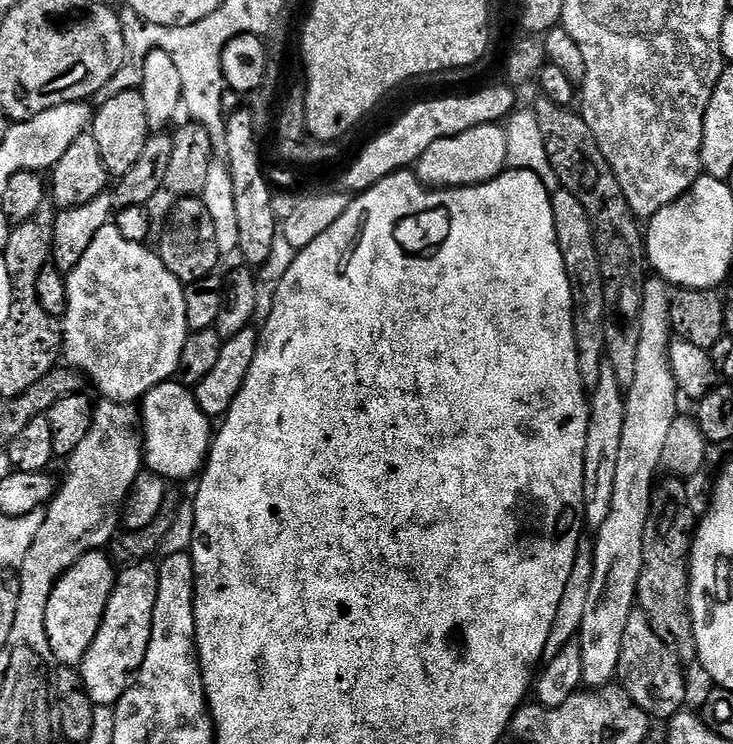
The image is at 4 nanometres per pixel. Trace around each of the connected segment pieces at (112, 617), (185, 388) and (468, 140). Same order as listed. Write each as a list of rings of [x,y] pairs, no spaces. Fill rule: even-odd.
[[[155,563],[127,565],[117,575],[116,588],[112,592],[110,602],[106,606],[106,614],[102,618],[102,626],[98,626],[98,634],[86,650],[86,658],[78,665],[80,680],[84,689],[92,699],[93,705],[114,706],[126,694],[126,690],[136,679],[136,671],[142,666],[146,658],[146,650],[150,646],[150,630],[154,622],[154,602],[158,602],[158,568]]]
[[[169,382],[150,389],[142,401],[142,447],[147,471],[158,474],[165,482],[195,477],[203,469],[212,446],[212,424],[189,385]]]
[[[499,123],[476,126],[457,136],[442,138],[429,146],[414,165],[416,176],[429,188],[469,188],[485,184],[507,168],[506,134]]]

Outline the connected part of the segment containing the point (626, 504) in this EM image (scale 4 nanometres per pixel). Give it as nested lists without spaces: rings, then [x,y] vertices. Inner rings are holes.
[[[649,277],[644,283],[643,304],[639,318],[639,338],[638,338],[638,367],[634,382],[626,390],[626,422],[622,426],[622,447],[618,449],[618,478],[614,478],[614,502],[610,514],[606,514],[606,522],[602,522],[600,529],[595,531],[593,548],[593,577],[590,583],[590,596],[587,599],[586,614],[583,615],[580,632],[578,635],[578,643],[580,645],[580,654],[582,656],[582,680],[589,689],[595,690],[605,688],[606,685],[613,683],[617,679],[616,671],[618,670],[618,658],[622,654],[622,634],[626,634],[626,621],[630,618],[632,609],[637,607],[636,591],[638,590],[638,574],[642,574],[642,538],[646,534],[646,518],[650,518],[650,510],[652,509],[652,493],[654,485],[657,483],[658,477],[656,472],[661,469],[662,450],[665,449],[665,439],[668,437],[670,426],[678,416],[676,410],[676,396],[678,397],[678,389],[674,382],[674,374],[670,366],[670,358],[668,357],[668,345],[672,340],[671,324],[669,320],[669,302],[671,300],[670,288],[667,281],[661,277]]]

